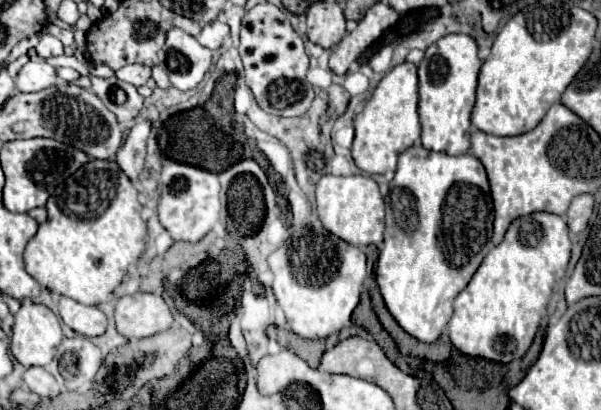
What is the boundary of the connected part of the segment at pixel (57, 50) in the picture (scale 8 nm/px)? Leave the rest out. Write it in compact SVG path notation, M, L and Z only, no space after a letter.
M43 32L39 44L35 46L35 50L37 50L37 54L39 54L41 58L51 58L51 56L63 54L63 44L61 44L59 38L55 38L55 36Z

